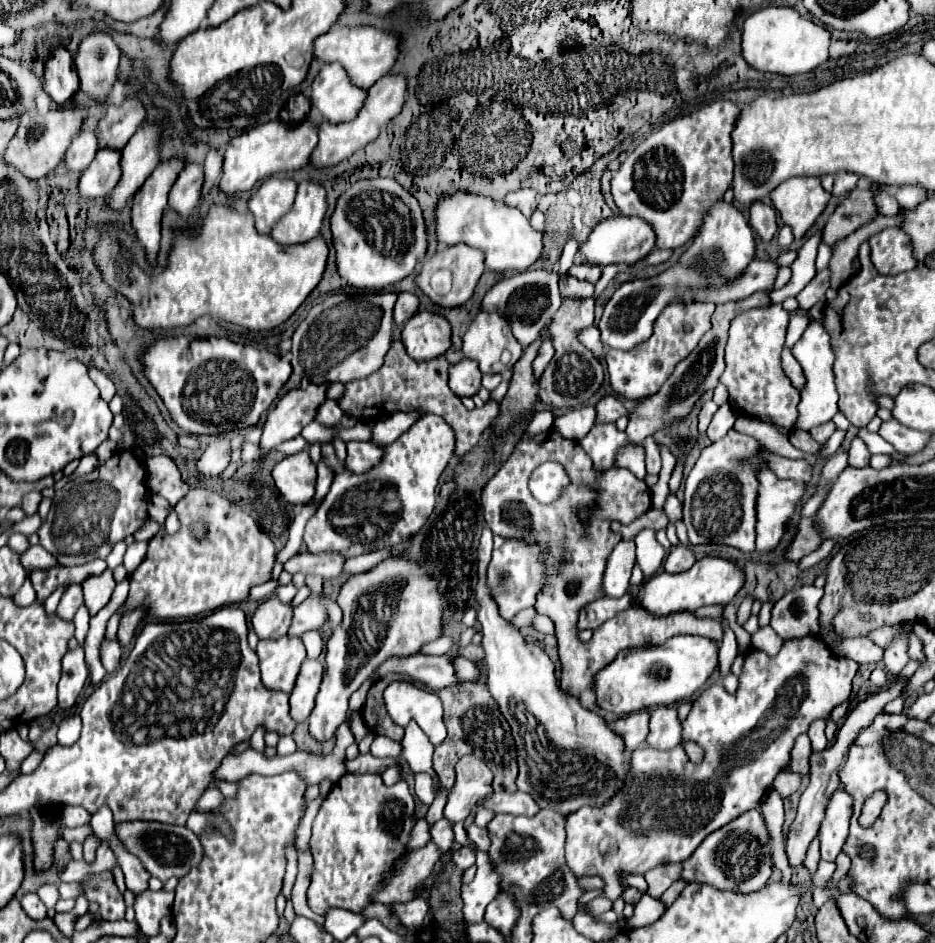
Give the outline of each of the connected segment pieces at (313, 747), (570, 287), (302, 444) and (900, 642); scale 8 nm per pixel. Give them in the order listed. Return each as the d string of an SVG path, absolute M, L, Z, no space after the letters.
M306 725L305 730L303 726L301 726L301 728L295 728L292 733L292 737L296 742L297 750L300 751L306 751L308 753L314 753L314 754L328 754L333 748L332 743L330 742L326 742L324 744L317 743L317 741L310 735L309 731L306 730Z
M561 278L559 280L559 288L561 288L561 294L567 296L567 294L575 294L575 296L581 296L581 298L589 298L593 296L595 292L595 284L587 282L587 280L577 280L577 278Z
M297 436L297 438L293 438L293 440L289 440L289 442L283 442L281 446L273 448L273 452L279 450L279 452L283 452L283 454L297 454L297 452L301 452L301 450L305 450L305 448L307 448L307 442L305 442L301 436Z
M906 623L905 631L884 650L883 664L893 676L897 676L909 662L908 638L913 633L911 625Z

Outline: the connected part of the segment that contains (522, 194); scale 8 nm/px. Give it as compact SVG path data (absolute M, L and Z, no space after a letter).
M527 188L527 190L517 190L517 192L507 194L505 204L513 206L513 208L519 208L527 218L531 218L531 214L537 208L537 200L539 200L539 194L535 190Z

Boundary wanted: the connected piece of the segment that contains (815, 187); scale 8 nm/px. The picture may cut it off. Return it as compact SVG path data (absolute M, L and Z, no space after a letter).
M789 178L769 198L783 224L793 230L795 240L801 240L829 202L829 192L821 188L819 178Z

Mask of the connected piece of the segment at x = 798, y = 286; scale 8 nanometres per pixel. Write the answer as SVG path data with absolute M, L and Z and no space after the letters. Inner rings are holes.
M817 230L801 248L799 248L799 256L793 262L791 270L793 270L793 278L791 282L781 288L781 290L773 290L769 296L775 304L781 304L787 296L797 296L807 284L809 280L815 276L815 258L817 258L817 248L821 244L821 234L823 230Z

